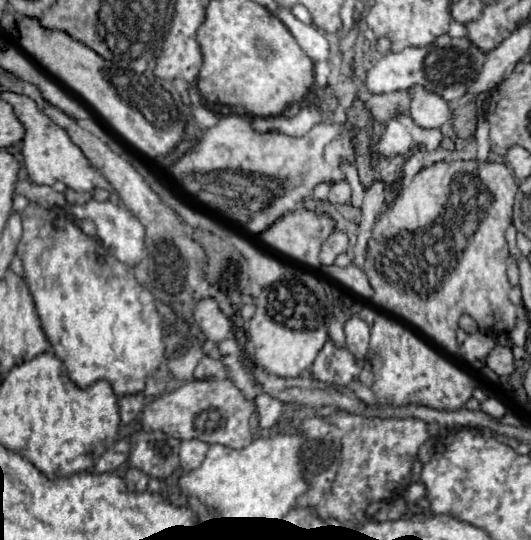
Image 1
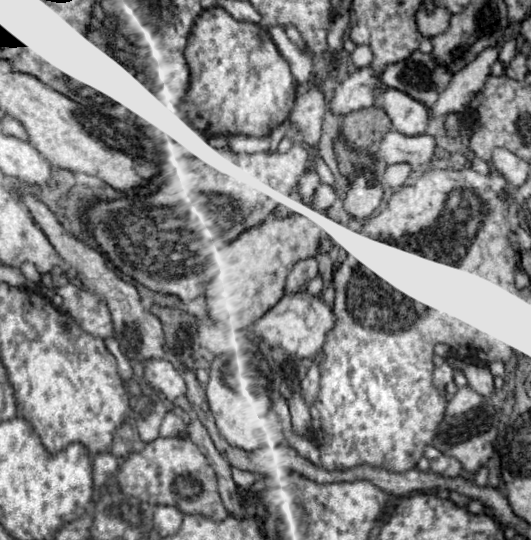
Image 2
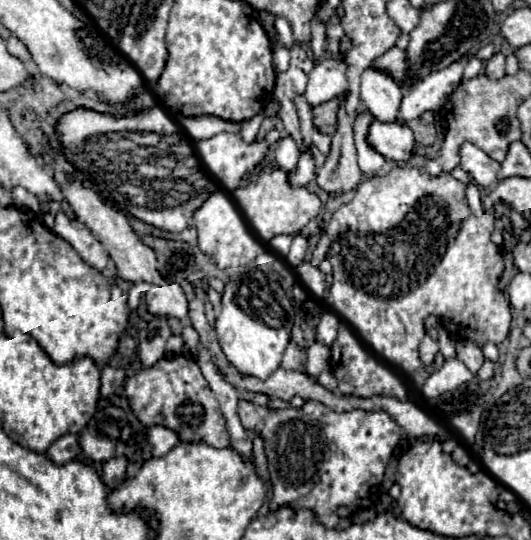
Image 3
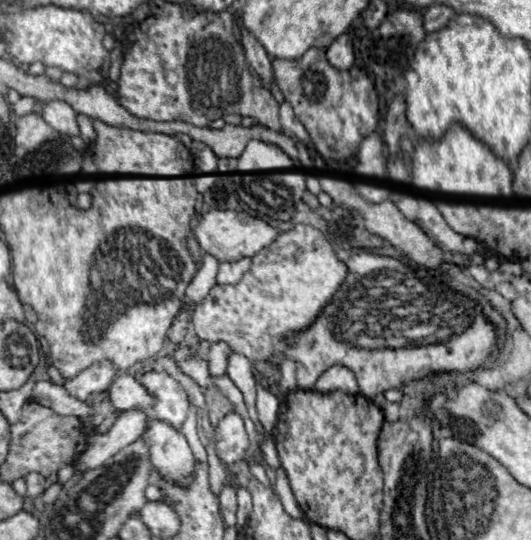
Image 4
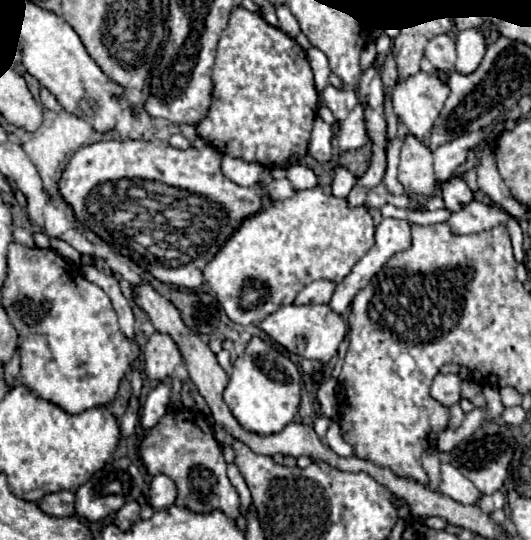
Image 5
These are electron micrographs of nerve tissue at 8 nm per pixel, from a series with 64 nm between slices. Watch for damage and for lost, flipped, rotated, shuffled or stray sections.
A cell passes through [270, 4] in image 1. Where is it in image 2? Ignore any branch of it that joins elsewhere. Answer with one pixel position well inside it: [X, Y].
[240, 11]

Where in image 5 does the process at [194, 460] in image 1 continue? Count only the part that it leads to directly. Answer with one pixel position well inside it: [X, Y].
[162, 493]

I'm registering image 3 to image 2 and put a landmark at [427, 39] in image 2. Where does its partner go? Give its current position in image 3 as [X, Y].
[411, 30]

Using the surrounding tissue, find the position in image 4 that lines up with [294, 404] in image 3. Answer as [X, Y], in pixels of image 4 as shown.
[222, 120]

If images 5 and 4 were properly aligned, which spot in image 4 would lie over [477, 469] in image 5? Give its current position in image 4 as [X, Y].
[44, 136]

